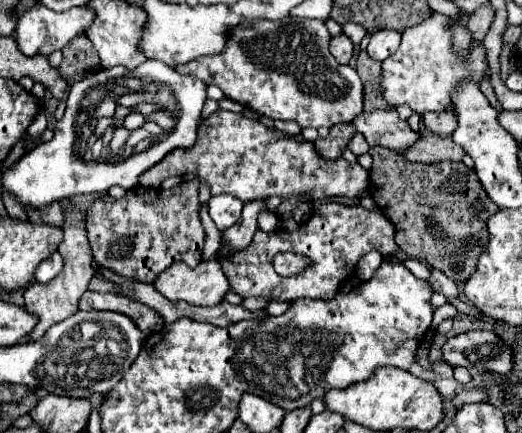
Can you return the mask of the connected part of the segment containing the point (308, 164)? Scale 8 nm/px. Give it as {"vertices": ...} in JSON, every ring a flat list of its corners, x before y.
{"vertices":[[216,111,204,119,194,149,174,149,174,153,168,153,154,169,142,173,140,185,160,187,164,179,184,173,192,173,208,183,212,195,230,193,242,203,266,199,270,195,290,197,300,193,312,193,316,201,338,195,356,197,370,185,368,171,358,163,350,165,344,159,326,161,318,157,314,143,308,143,298,135,284,135,276,129,268,129,256,119,246,119,240,113,230,111]]}

